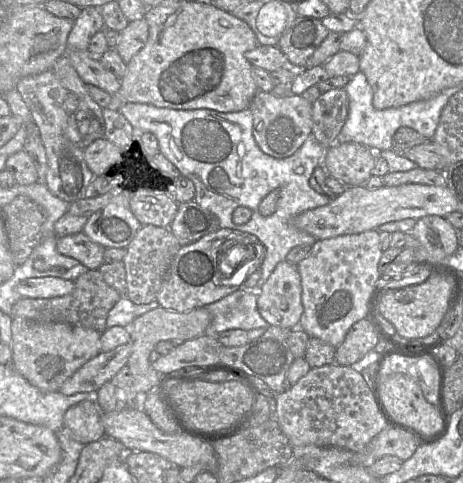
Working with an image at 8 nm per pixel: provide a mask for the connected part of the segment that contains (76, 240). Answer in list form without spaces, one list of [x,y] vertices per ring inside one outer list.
[[[82,231],[57,237],[56,248],[61,254],[78,260],[89,270],[98,270],[104,263],[105,247],[92,241]]]

